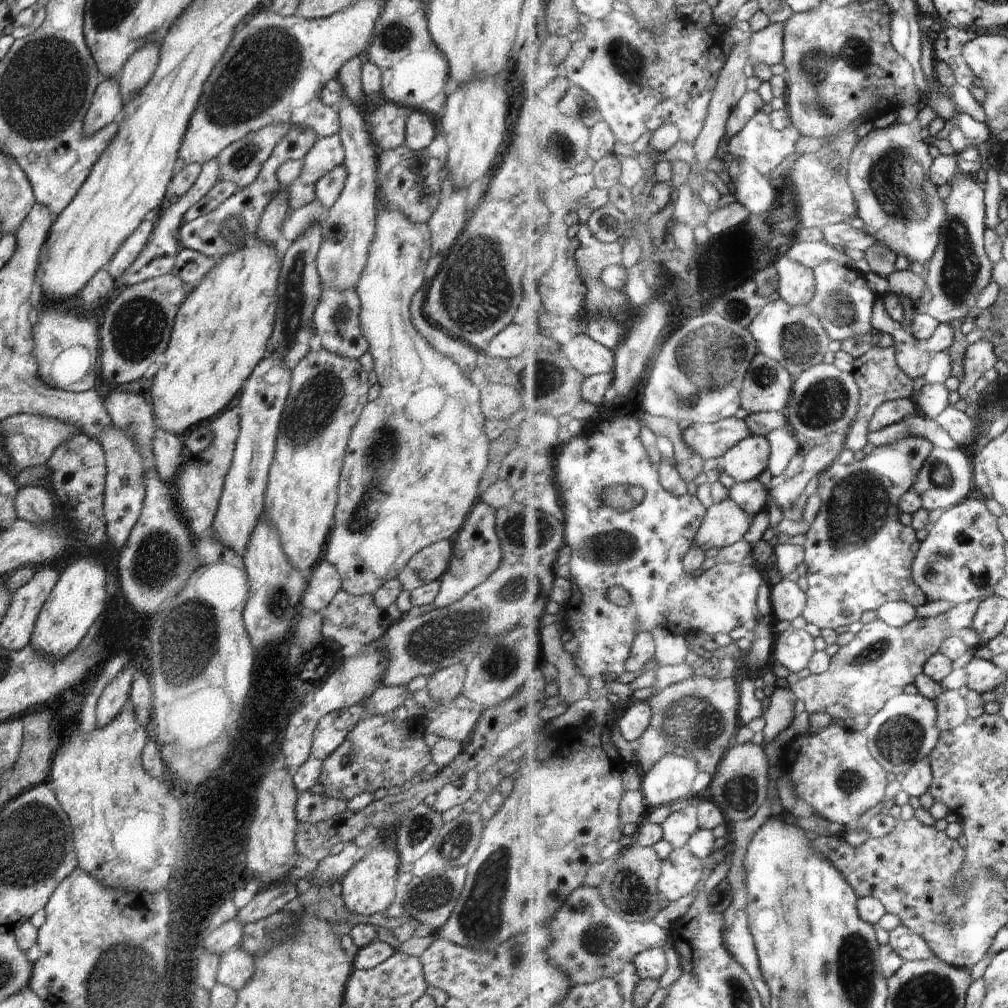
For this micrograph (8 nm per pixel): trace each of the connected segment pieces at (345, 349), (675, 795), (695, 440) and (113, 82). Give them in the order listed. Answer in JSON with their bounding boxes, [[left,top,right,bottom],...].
[[313,288,369,361],[642,756,699,807],[684,418,753,459],[83,78,123,137]]

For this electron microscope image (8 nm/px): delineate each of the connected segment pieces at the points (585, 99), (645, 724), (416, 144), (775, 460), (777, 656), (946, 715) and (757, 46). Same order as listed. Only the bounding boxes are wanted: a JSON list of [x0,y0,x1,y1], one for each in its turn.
[[552,86,604,128],[619,700,654,742],[405,110,436,150],[767,426,805,477],[773,626,816,673],[937,689,970,731],[748,23,787,64]]

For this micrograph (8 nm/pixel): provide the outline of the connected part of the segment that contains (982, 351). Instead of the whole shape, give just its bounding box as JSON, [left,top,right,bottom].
[959,340,998,399]

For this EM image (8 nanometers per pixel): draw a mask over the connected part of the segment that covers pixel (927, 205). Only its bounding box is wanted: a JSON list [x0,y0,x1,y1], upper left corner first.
[848,124,948,264]

